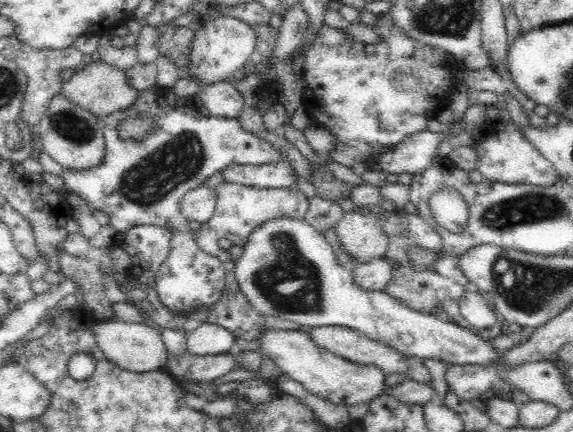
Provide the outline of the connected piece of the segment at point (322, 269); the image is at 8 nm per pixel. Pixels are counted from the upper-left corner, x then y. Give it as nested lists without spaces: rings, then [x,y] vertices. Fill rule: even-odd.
[[[277,217],[264,222],[255,229],[243,244],[243,254],[235,260],[234,276],[250,306],[260,315],[286,319],[298,326],[343,326],[364,333],[368,338],[381,341],[386,346],[408,357],[439,359],[449,365],[489,364],[501,358],[486,339],[473,330],[462,328],[456,323],[411,309],[384,291],[366,291],[354,281],[352,269],[344,267],[337,254],[322,233],[318,233],[306,220],[292,217]]]

